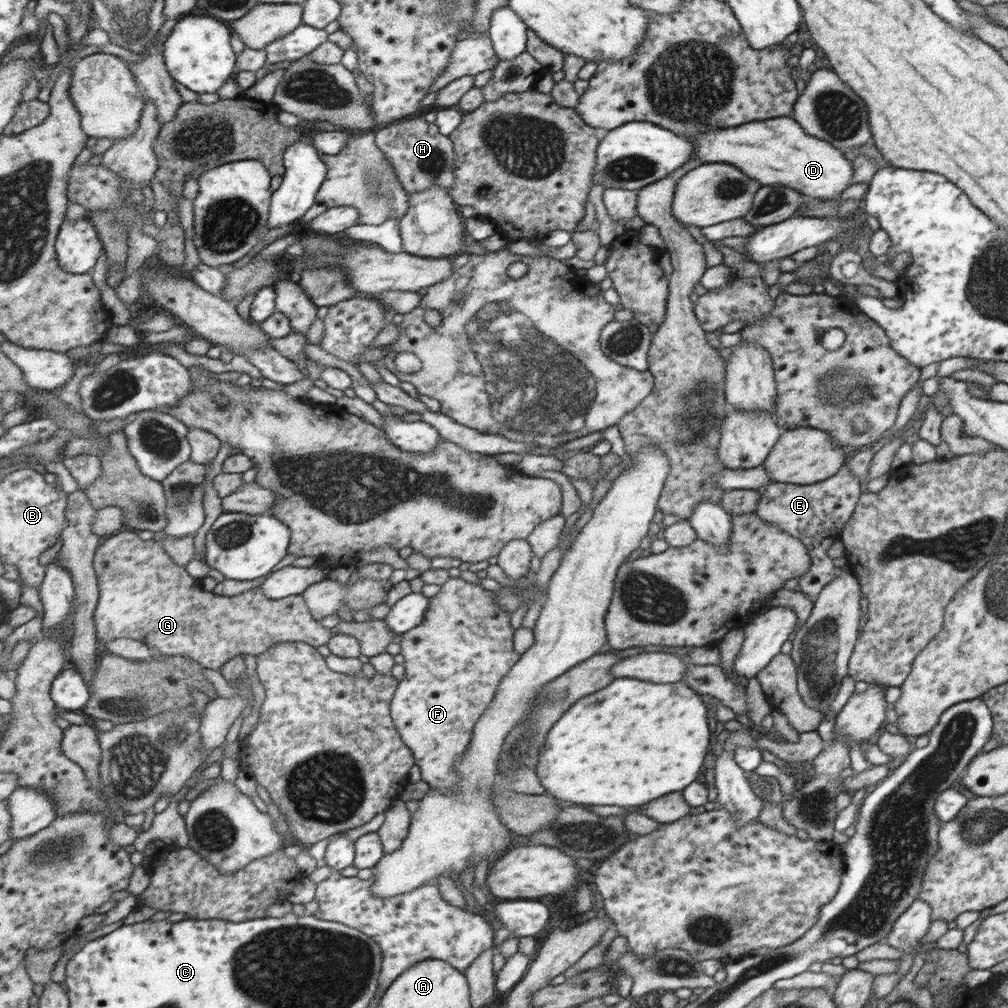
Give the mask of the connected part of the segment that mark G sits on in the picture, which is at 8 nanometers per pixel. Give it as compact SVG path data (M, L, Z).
M121 530L121 532L117 533L116 535L105 537L103 543L99 545L99 548L96 550L94 567L96 568L100 589L100 600L96 612L94 613L94 620L97 628L98 640L101 643L105 644L118 638L134 639L147 644L149 647L153 647L153 649L156 649L159 652L159 656L182 655L203 664L205 668L210 668L216 671L222 670L225 666L225 663L235 659L237 656L244 656L245 654L259 656L263 652L269 651L271 646L283 642L303 642L313 647L327 646L328 643L334 638L333 636L335 636L335 634L351 634L351 636L357 637L359 640L361 653L367 654L367 657L369 658L370 655L377 656L378 654L385 652L385 648L387 645L393 643L393 638L395 638L396 635L393 634L393 632L389 632L389 630L387 630L387 626L384 625L382 620L373 620L368 622L340 621L339 624L332 629L325 628L325 626L323 626L319 620L316 620L311 615L310 609L308 608L303 595L293 595L283 599L271 599L265 597L264 593L259 588L259 590L252 589L238 596L231 596L225 601L220 600L217 597L217 594L213 594L213 592L205 592L205 590L203 590L201 587L201 580L191 578L189 573L187 573L187 570L185 570L185 567L179 566L171 558L171 555L167 553L165 547L163 547L161 543L155 541L153 538L149 540L141 540L135 530Z

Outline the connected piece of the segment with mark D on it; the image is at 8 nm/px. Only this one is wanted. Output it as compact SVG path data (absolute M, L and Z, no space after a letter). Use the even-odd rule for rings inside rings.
M779 116L756 120L735 128L709 130L691 140L693 158L704 164L722 163L733 165L760 186L785 185L805 197L829 199L851 184L851 164L825 140L815 139L803 131L796 120Z

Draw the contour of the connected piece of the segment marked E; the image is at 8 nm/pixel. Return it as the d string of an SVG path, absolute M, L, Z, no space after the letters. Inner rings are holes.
M843 465L842 470L837 474L818 483L794 485L769 482L757 488L756 491L759 492L759 501L757 501L755 513L763 520L778 525L780 529L797 537L806 545L811 564L805 575L795 579L801 589L800 592L809 600L813 600L837 576L837 568L833 566L832 559L827 557L825 551L830 543L839 539L845 521L853 512L861 492L857 477L847 469L847 465Z

